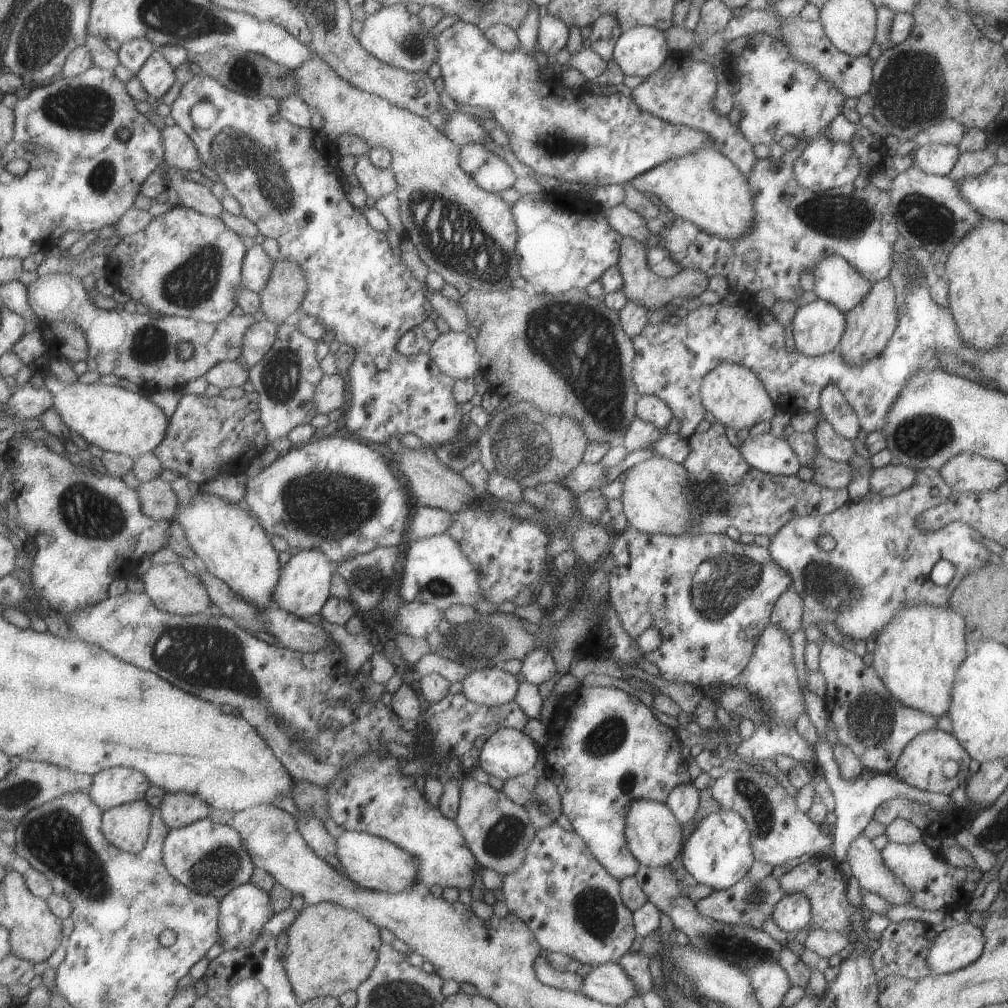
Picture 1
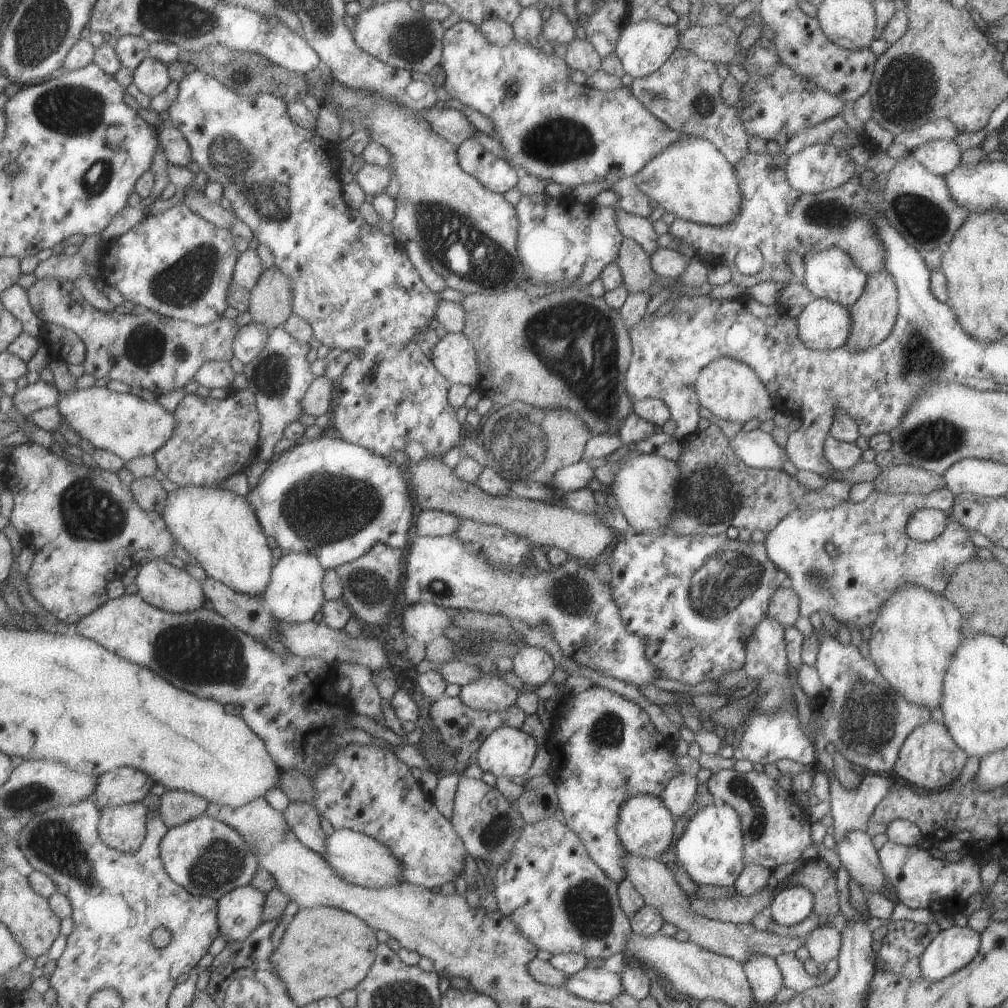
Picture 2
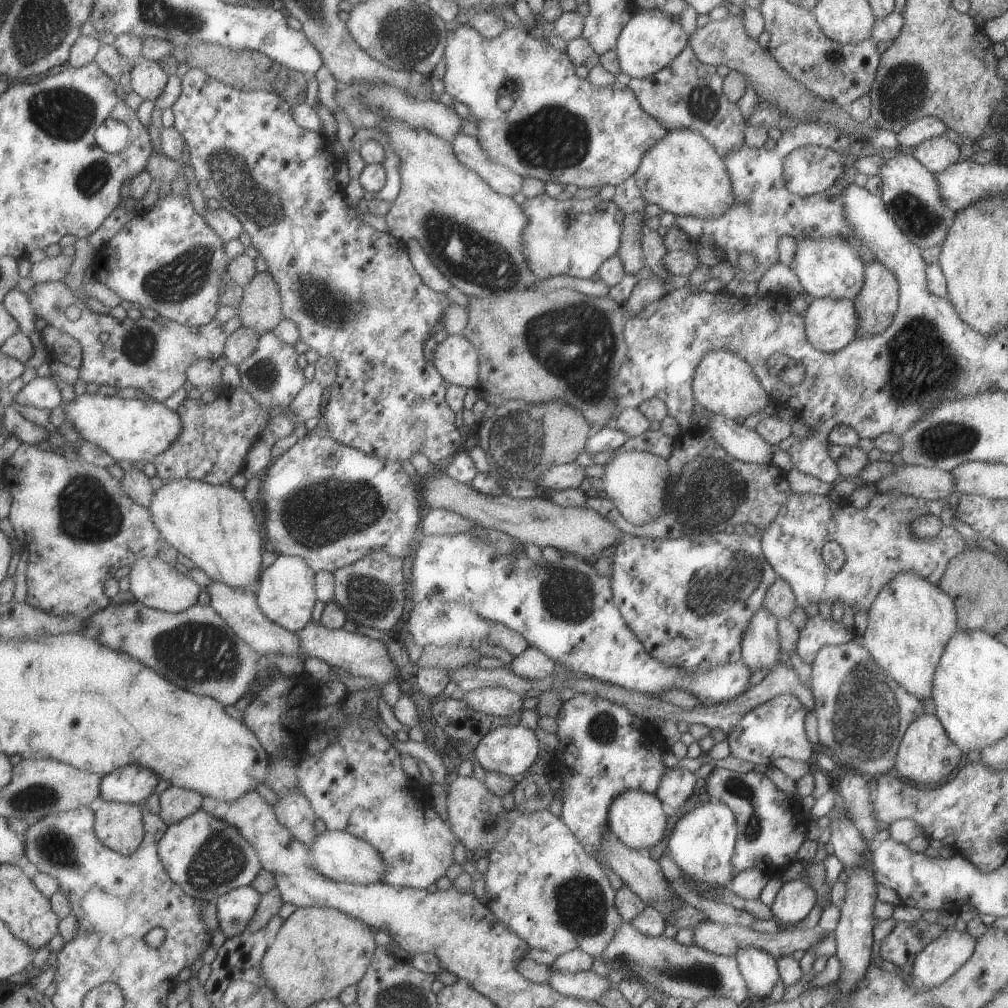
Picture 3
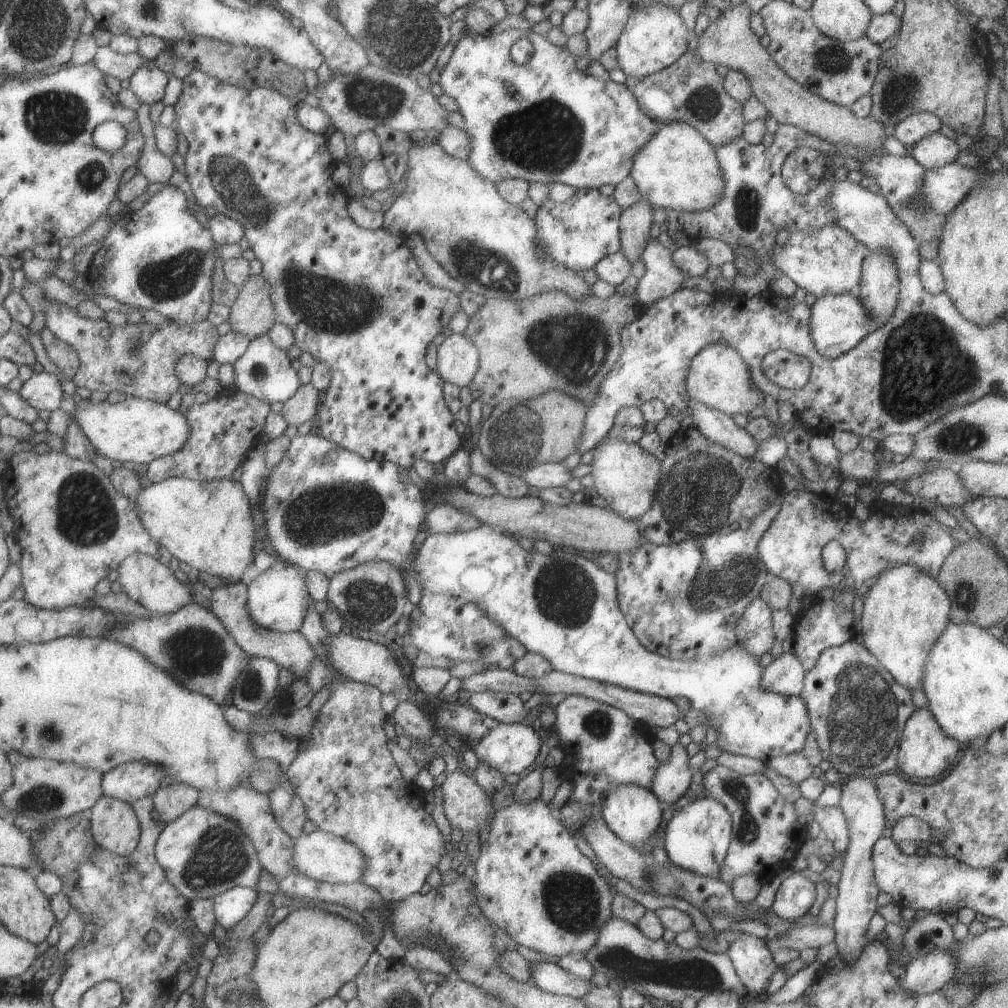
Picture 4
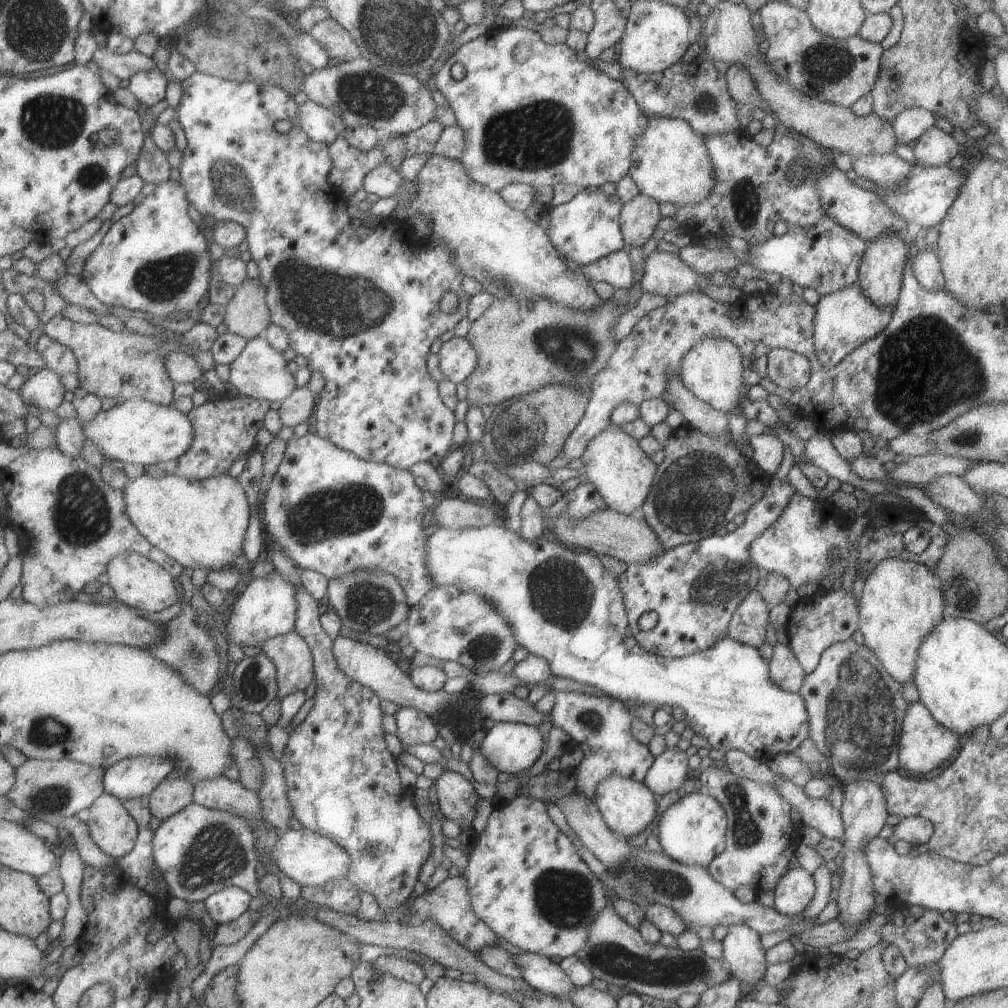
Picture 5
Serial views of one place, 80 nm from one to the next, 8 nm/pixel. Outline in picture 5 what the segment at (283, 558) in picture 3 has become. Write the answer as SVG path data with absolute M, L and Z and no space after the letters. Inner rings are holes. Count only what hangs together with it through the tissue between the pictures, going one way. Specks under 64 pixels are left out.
M277 570L265 577L250 580L226 618L229 640L246 652L254 652L270 638L295 631L298 617L297 593L297 585L287 581Z

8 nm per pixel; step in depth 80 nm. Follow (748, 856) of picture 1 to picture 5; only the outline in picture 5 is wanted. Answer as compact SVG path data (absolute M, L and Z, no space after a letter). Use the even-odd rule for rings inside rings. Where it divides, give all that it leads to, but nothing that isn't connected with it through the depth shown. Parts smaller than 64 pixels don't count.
M699 792L686 794L663 811L656 836L662 852L671 860L707 868L715 855L721 854L725 848L726 828L726 814L721 805L709 795Z

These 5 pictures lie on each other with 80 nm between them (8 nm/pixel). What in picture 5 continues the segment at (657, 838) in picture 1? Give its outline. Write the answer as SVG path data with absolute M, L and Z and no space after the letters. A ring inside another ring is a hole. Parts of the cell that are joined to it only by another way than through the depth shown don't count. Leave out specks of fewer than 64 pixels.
M611 775L600 780L596 786L593 802L599 809L603 822L620 838L631 838L643 832L651 820L655 818L657 802L654 794L644 785L629 777L623 778L617 775Z

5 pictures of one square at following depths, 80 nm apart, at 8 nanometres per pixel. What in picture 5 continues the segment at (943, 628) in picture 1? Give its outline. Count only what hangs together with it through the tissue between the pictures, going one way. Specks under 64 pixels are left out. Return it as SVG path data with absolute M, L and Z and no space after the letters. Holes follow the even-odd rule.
M901 559L880 560L864 580L862 595L858 601L858 630L863 637L863 644L875 653L886 673L898 683L913 683L914 664L921 641L933 627L943 619L941 612L946 602L943 601L943 585L926 566Z

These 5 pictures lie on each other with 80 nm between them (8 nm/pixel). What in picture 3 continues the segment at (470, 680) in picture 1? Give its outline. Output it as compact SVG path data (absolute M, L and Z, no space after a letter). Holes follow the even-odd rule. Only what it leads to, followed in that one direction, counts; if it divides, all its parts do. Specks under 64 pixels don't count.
M487 687L464 692L471 708L488 715L508 717L523 711L524 697L507 687Z

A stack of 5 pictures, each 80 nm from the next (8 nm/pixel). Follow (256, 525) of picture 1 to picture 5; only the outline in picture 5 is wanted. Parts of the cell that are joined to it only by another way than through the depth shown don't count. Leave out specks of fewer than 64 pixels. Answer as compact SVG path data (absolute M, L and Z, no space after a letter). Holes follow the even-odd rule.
M144 472L124 492L127 510L135 526L155 546L164 550L185 568L224 569L243 562L243 546L251 520L248 494L240 479L225 473L205 480L193 480L179 475L155 478Z

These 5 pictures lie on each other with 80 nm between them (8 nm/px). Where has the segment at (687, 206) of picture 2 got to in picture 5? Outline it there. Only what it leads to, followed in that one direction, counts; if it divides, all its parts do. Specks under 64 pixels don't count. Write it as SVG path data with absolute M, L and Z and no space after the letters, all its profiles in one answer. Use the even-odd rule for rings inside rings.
M649 117L648 127L636 138L635 148L631 150L631 168L627 176L633 179L639 193L659 204L670 202L678 207L701 203L716 181L704 139L684 120Z

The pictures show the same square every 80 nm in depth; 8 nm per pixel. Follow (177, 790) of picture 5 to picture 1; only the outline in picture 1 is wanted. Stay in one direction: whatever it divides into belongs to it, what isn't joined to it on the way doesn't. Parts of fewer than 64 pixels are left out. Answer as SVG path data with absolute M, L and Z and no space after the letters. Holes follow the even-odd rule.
M165 793L161 800L162 815L170 830L209 819L212 809L204 798L191 793Z

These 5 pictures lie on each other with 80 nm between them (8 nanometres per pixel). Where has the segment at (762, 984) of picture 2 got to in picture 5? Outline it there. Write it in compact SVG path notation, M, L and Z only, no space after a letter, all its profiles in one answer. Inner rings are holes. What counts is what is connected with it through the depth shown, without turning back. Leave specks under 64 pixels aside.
M732 924L722 940L722 958L729 966L732 976L741 982L743 989L752 988L764 978L766 973L765 950L761 947L759 935L745 925Z

